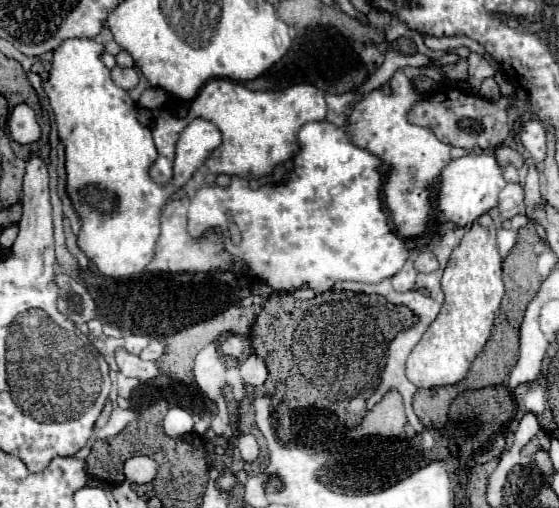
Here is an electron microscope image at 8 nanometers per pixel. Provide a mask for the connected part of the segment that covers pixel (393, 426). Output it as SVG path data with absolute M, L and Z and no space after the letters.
M389 390L381 402L377 402L363 418L363 422L353 430L357 438L361 436L405 436L405 410L403 400L397 390Z

